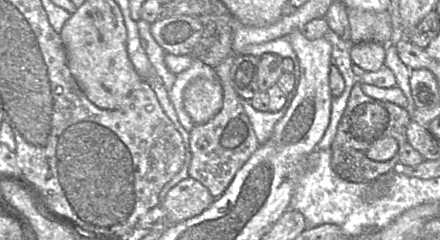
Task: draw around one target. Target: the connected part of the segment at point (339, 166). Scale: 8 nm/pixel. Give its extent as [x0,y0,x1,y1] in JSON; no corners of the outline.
[331,81,410,183]

